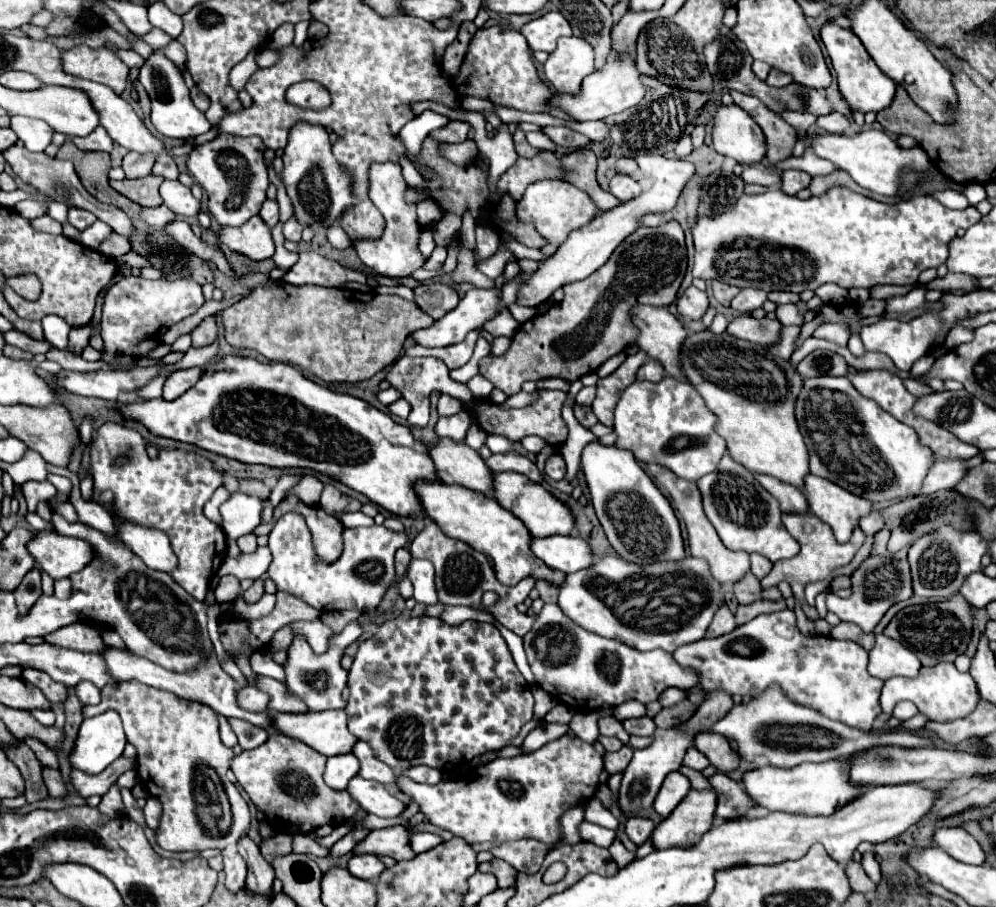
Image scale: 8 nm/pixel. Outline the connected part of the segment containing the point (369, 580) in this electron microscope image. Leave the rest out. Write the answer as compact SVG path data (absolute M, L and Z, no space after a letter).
M286 513L270 533L268 547L272 549L274 561L268 573L278 585L278 591L298 593L298 597L314 605L318 611L372 611L378 607L394 579L394 553L408 543L410 539L406 531L390 531L384 525L346 529L342 557L332 565L324 565L316 563L314 545L310 545L310 531L306 529L304 517L298 517L298 513Z

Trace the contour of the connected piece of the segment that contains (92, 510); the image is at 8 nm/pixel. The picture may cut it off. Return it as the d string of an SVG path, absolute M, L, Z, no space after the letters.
M48 465L48 471L54 471L58 475L66 475L72 483L71 503L78 514L79 522L92 527L112 540L119 540L117 527L110 514L96 502L85 502L80 493L80 480L68 467L52 467Z

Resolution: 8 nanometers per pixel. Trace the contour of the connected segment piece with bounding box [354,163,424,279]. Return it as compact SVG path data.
M374 163L370 167L370 199L386 217L386 233L382 235L382 241L354 241L362 263L366 263L376 275L396 279L408 277L424 265L424 257L418 251L420 225L416 223L416 205L406 205L406 201L402 201L402 193L406 193L406 181L402 177L400 165Z

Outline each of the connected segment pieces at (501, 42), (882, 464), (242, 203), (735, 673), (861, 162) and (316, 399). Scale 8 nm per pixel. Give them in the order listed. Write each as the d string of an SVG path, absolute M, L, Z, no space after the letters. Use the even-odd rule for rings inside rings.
M494 25L480 29L468 49L468 55L462 63L460 75L452 79L452 87L460 97L472 95L480 99L488 99L498 105L506 105L512 109L528 111L528 113L550 113L552 117L574 121L568 113L562 113L562 109L556 109L550 105L554 93L544 85L536 73L536 67L532 63L532 51L522 37L520 31L514 31L504 25Z
M822 375L812 379L802 379L802 391L796 399L794 413L796 413L798 429L808 447L810 473L834 481L846 491L860 495L872 503L918 493L922 485L922 477L926 477L926 469L930 469L930 465L934 463L934 455L930 453L930 449L920 445L914 429L894 419L876 401L860 395L854 389L854 385L848 381L848 377Z
M216 137L200 147L216 149L216 181L198 181L208 193L210 215L220 225L242 225L250 217L258 215L266 191L268 191L268 171L264 163L264 145L260 137Z
M784 609L778 613L768 613L760 615L746 625L736 627L734 631L716 637L716 639L702 639L694 641L690 645L682 645L674 651L674 659L686 667L692 667L700 673L702 681L700 685L706 691L716 691L722 689L730 695L742 695L742 697L758 697L768 685L778 683L782 689L790 693L798 703L810 705L812 709L818 709L822 715L842 721L846 725L854 725L858 729L872 729L874 719L882 713L880 709L880 691L882 691L882 681L876 677L868 675L866 665L868 665L868 651L864 651L858 643L854 641L840 641L824 635L804 635L796 627L796 613L792 609Z
M806 131L804 133L806 147L814 149L814 153L820 159L832 161L838 169L846 171L860 187L870 189L880 195L896 195L898 189L898 173L904 167L910 167L914 171L926 171L930 167L930 159L926 157L926 151L920 147L912 149L900 149L884 131L862 131L856 135L836 135L836 133L818 133L818 131Z
M226 355L220 361L206 365L200 381L182 397L174 401L152 399L118 405L118 411L122 419L142 423L156 437L190 443L242 463L260 463L276 469L312 469L366 495L372 503L396 515L416 517L422 513L418 497L414 497L414 489L410 489L410 485L414 485L418 477L430 481L438 479L428 447L414 439L408 427L394 423L386 413L358 397L334 393L328 387L306 379L298 367L288 363L260 363L252 357Z

